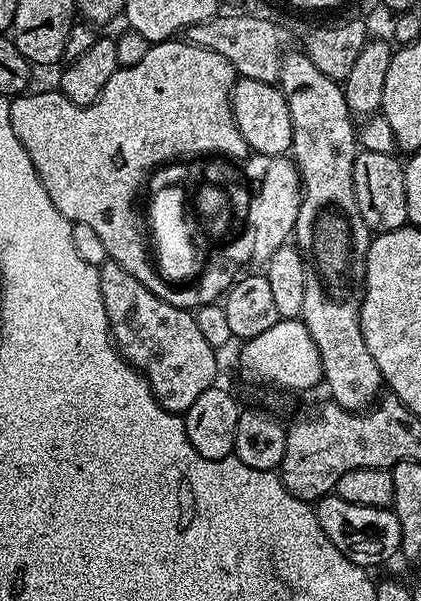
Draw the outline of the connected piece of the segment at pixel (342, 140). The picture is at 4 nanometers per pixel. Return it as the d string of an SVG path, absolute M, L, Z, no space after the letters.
M288 51L284 55L277 84L287 99L293 122L289 155L298 166L299 179L303 181L301 210L297 210L297 222L293 233L294 243L307 271L301 319L309 334L313 334L313 342L317 342L323 366L323 384L331 391L330 399L350 412L362 412L376 403L380 395L379 388L384 387L384 382L381 370L377 370L377 362L373 362L373 354L369 354L369 346L365 346L359 321L359 311L363 305L367 251L373 233L367 227L365 218L361 218L361 210L357 210L357 194L353 192L357 124L347 105L347 94L343 91L340 81L331 80L325 74L321 74L321 70L313 66L313 62L306 60L302 51Z

